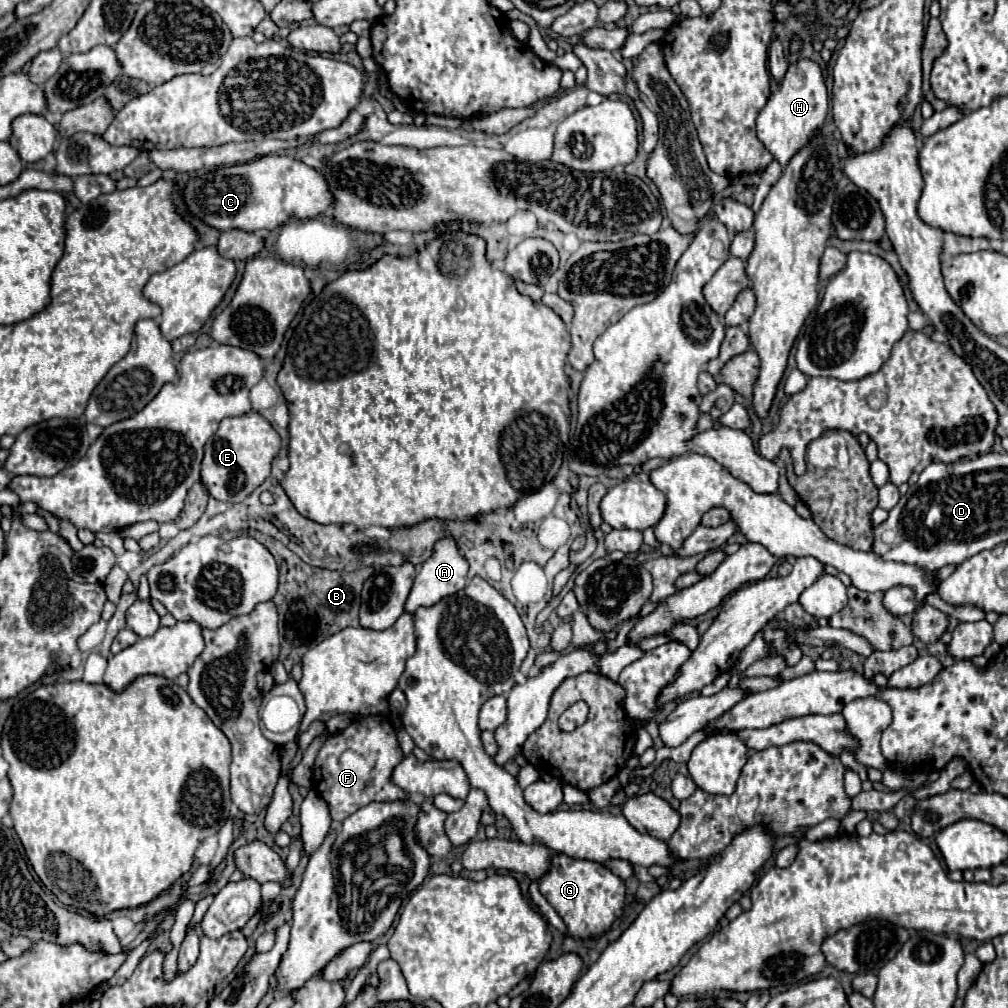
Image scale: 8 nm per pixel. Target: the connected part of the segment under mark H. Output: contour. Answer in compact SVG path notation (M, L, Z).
M798 59L788 67L788 73L776 93L768 97L766 107L756 121L758 139L772 153L772 157L786 167L788 161L820 131L828 115L828 93L822 79L822 69L810 59Z

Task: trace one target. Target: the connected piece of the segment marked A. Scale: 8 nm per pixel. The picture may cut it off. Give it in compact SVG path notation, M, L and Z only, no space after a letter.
M444 537L444 539L438 539L434 543L434 549L432 549L432 555L424 561L420 573L414 577L414 587L410 591L410 597L406 601L406 611L408 613L414 613L416 607L430 607L432 603L438 603L444 595L454 595L456 591L464 589L466 583L468 583L468 561L466 557L460 553L458 545L456 545L456 539L454 537Z

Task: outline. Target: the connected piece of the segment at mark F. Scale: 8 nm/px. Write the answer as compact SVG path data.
M368 715L354 719L344 731L330 735L330 741L322 745L314 763L312 785L330 805L330 815L336 823L346 819L360 807L372 801L396 801L406 799L408 793L400 791L392 781L390 773L402 759L402 751L396 741L396 731L388 717Z

